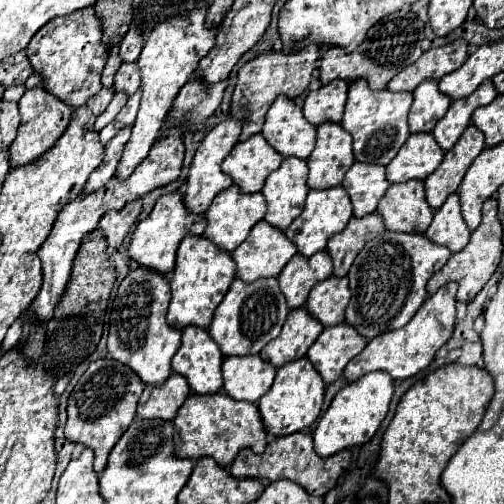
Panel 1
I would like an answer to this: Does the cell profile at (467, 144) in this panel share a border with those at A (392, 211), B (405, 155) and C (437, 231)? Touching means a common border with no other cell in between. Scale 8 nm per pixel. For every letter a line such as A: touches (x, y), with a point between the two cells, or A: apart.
A: touches (426, 198)
B: touches (436, 168)
C: touches (444, 201)

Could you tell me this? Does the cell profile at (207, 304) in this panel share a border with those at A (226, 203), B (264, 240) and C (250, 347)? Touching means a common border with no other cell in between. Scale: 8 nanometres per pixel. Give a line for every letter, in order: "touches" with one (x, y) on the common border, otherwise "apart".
A: touches (216, 244)
B: touches (234, 263)
C: touches (220, 302)

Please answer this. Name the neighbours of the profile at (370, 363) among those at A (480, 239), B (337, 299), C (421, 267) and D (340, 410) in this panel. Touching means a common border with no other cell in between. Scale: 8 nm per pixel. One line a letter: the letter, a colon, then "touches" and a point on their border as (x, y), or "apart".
A: touches (447, 283)
B: apart
C: touches (403, 325)
D: touches (372, 372)

